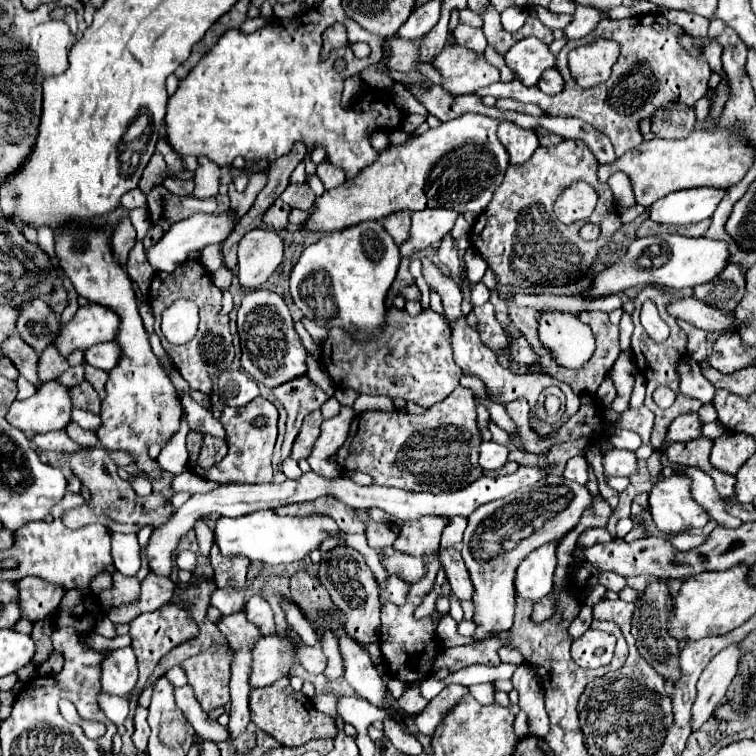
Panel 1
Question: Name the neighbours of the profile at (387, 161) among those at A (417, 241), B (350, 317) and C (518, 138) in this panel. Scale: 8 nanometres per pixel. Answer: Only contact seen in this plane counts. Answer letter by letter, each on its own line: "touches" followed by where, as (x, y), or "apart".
A: touches (437, 207)
B: touches (353, 225)
C: touches (502, 143)

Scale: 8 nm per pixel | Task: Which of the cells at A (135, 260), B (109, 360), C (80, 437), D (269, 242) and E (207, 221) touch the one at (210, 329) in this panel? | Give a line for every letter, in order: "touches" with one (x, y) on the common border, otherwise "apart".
A: touches (150, 283)
B: apart
C: apart
D: apart
E: touches (173, 270)

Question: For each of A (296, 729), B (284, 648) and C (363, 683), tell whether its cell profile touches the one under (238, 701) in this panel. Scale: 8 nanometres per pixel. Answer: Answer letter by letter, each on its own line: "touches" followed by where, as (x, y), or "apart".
A: touches (248, 705)
B: touches (252, 662)
C: apart

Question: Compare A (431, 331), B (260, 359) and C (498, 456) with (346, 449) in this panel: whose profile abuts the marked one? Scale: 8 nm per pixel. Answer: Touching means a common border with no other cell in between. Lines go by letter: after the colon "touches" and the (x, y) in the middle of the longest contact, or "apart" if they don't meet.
A: touches (443, 398)
B: apart
C: touches (478, 457)

